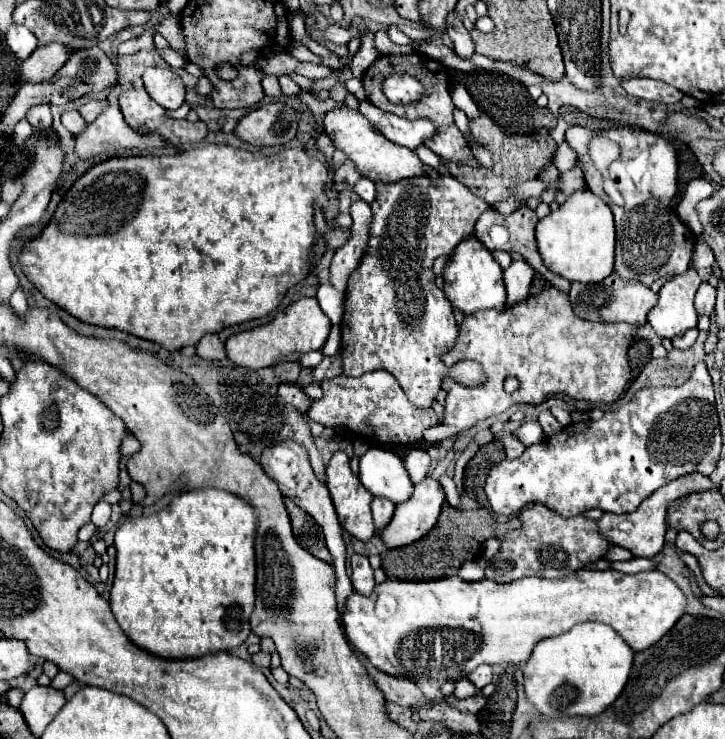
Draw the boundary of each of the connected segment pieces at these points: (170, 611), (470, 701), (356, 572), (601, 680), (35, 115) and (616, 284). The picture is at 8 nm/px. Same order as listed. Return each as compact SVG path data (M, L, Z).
M198 489L198 491L186 491L180 493L172 499L172 503L162 509L160 513L148 515L148 517L134 517L126 519L114 537L114 545L118 549L116 553L116 577L114 585L110 589L110 607L112 613L120 625L120 629L126 633L126 637L140 649L148 651L154 657L160 659L196 659L204 657L208 653L218 653L218 651L230 651L238 645L242 645L250 633L248 617L254 609L254 583L256 583L256 559L254 559L254 537L256 537L256 513L252 513L252 507L222 489Z
M446 695L446 697L442 697L442 701L446 705L450 705L450 707L454 707L454 709L462 711L462 713L478 714L480 709L486 705L488 699L484 695L480 695L480 697L468 697L468 699L456 699L454 695Z
M352 555L350 559L352 563L352 587L362 593L368 595L374 589L374 569L368 563L366 555Z
M580 623L562 635L536 643L522 669L526 699L544 717L596 717L610 707L624 689L632 659L634 651L612 627L604 623Z
M36 105L36 107L32 107L32 109L28 111L26 119L28 119L28 123L30 123L34 129L38 129L38 131L52 127L50 105Z
M612 273L604 281L594 285L584 285L574 281L570 289L570 301L572 301L574 313L578 313L578 317L588 321L600 321L600 323L626 321L632 325L642 325L646 323L646 313L656 305L658 295L650 291L650 287L640 285L638 281L632 281L632 279L626 281L626 279L620 279L616 273Z

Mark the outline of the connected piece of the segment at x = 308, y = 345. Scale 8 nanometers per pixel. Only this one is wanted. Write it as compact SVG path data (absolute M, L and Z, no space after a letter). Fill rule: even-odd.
M302 297L296 303L292 303L286 311L278 313L270 323L228 337L226 353L232 361L236 361L236 365L242 365L248 369L272 367L284 361L300 361L304 353L322 349L331 327L332 323L320 309L316 297Z

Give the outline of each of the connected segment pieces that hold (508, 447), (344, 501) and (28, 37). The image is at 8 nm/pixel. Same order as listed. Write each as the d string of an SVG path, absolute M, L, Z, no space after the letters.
M512 433L504 435L504 437L502 437L502 443L504 443L506 459L516 459L516 457L520 457L520 455L524 453L524 449L526 449L526 447L524 447Z
M336 451L326 467L326 487L330 491L330 497L334 501L340 525L354 537L358 537L360 541L370 541L370 537L376 533L374 521L372 521L372 513L370 513L370 501L372 501L372 493L360 483L360 479L352 473L350 469L350 459L344 451Z
M12 25L8 29L8 35L6 35L6 43L10 47L10 51L18 57L18 59L28 59L32 55L32 51L38 47L38 41L36 37L32 37L32 33L28 29L24 29L22 25Z

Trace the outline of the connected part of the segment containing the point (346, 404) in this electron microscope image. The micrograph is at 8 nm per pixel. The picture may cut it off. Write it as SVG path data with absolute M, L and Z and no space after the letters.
M372 371L366 373L362 377L346 377L346 375L338 375L334 379L326 379L320 383L324 397L320 401L314 401L308 417L312 421L322 423L324 427L332 427L332 429L350 429L360 433L370 445L384 445L384 447L394 447L394 445L416 445L422 441L422 433L438 423L438 417L434 413L432 407L416 407L410 403L410 399L406 397L406 393L402 391L402 387L398 385L398 381L394 379L392 373L388 371Z

